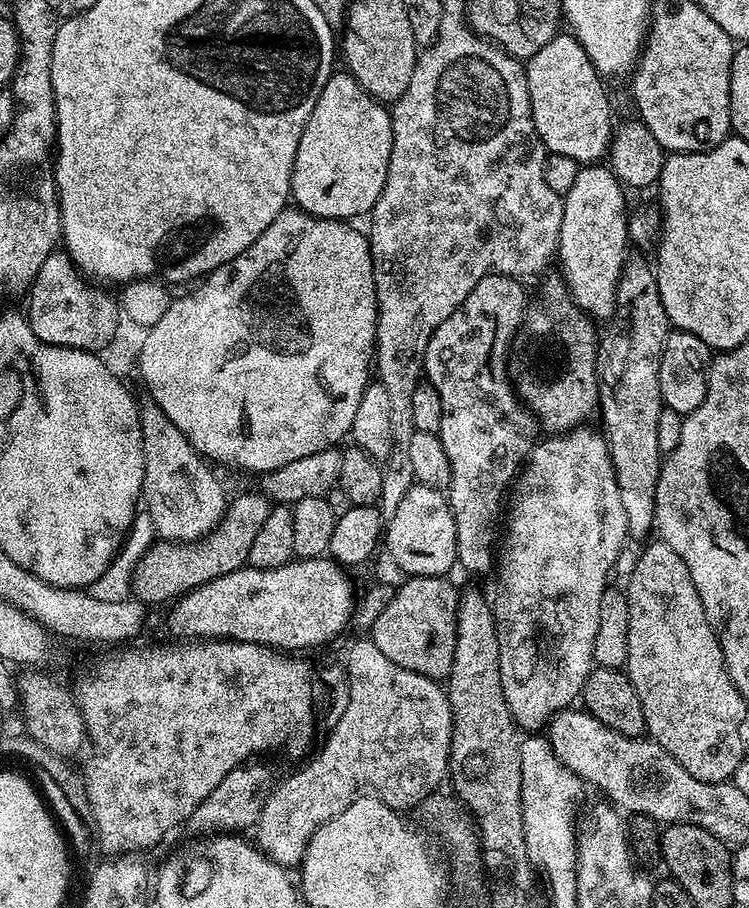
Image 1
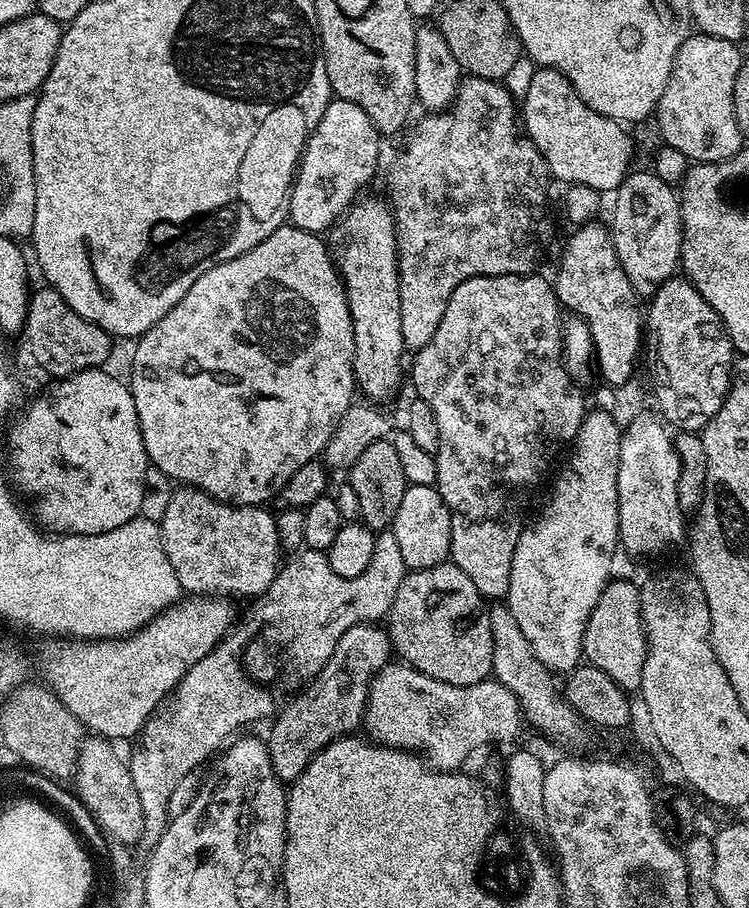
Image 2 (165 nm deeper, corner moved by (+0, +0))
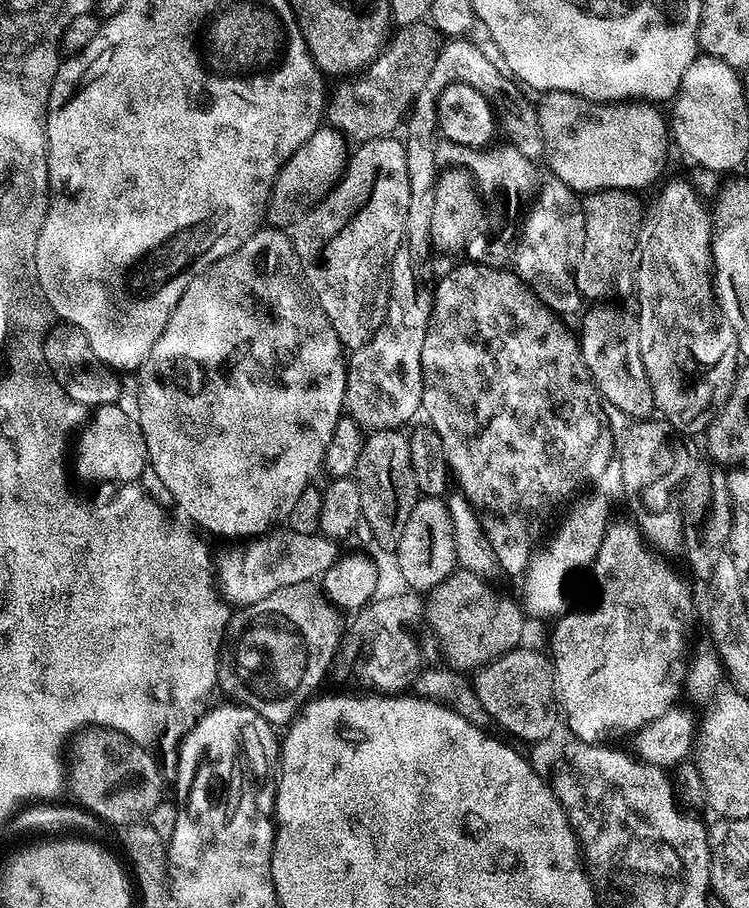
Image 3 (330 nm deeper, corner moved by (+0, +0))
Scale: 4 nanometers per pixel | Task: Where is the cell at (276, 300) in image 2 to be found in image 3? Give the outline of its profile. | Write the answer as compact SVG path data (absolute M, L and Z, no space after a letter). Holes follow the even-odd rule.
M284 230L264 231L257 231L235 256L214 262L206 271L200 272L198 278L190 282L190 286L186 286L186 294L178 298L178 306L174 306L170 322L166 322L166 330L162 330L158 342L154 342L154 350L150 350L146 362L138 369L140 385L136 388L134 419L140 425L142 438L146 442L150 472L160 479L161 486L172 495L185 521L193 520L198 527L216 536L251 538L269 531L273 527L272 516L276 516L276 512L284 512L288 504L298 502L298 494L302 494L302 490L313 483L312 475L321 471L326 446L330 446L334 426L344 412L344 391L348 377L345 349L338 334L334 334L334 326L330 326L326 314L310 295L302 279L302 267L296 256L293 237ZM260 464L280 464L280 468L288 468L288 472L284 472L288 480L284 480L284 484L276 484L276 492L272 492L272 488L256 488L256 484L248 484L248 476L256 476L256 468L260 468Z

